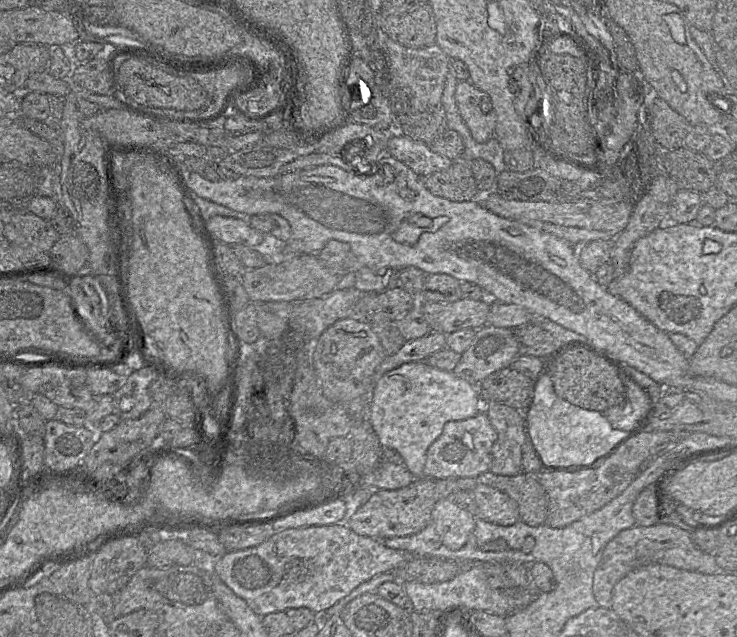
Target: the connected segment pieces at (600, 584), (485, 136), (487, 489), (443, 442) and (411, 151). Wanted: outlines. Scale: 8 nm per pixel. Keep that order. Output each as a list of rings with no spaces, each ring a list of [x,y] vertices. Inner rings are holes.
[[[658,522],[648,527],[635,525],[618,533],[603,551],[593,578],[593,594],[598,606],[611,608],[614,585],[633,569],[654,563],[703,574],[714,574],[720,571],[714,555],[705,553],[694,545],[691,532],[672,523]]]
[[[470,80],[458,81],[455,101],[472,137],[479,143],[494,137],[496,112],[490,96]]]
[[[478,484],[473,490],[478,506],[478,517],[502,526],[510,526],[520,521],[517,502],[506,493],[489,486]]]
[[[484,411],[464,420],[445,423],[440,436],[429,446],[423,475],[427,478],[475,477],[490,469],[491,449],[497,433]]]
[[[397,129],[389,133],[387,151],[421,178],[443,171],[453,163],[453,160],[434,152],[424,142],[417,142]]]

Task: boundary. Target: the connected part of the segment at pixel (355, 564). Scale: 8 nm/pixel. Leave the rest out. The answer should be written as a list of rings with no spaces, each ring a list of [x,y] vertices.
[[[335,523],[284,529],[257,546],[227,551],[216,563],[213,576],[223,581],[260,617],[301,607],[309,608],[320,615],[361,583],[383,572],[394,571],[413,557],[419,556],[412,556],[408,552],[387,547],[382,539],[358,535],[346,523]]]

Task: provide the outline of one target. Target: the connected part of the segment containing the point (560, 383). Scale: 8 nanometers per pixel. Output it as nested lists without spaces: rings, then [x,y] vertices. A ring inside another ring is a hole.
[[[583,348],[567,349],[554,355],[546,365],[543,376],[548,376],[560,398],[584,409],[603,412],[626,400],[625,386],[614,367]]]

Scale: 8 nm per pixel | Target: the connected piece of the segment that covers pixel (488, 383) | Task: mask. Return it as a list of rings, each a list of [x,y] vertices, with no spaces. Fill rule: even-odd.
[[[510,367],[495,371],[476,387],[482,401],[496,401],[520,411],[528,409],[534,394],[534,382]]]

